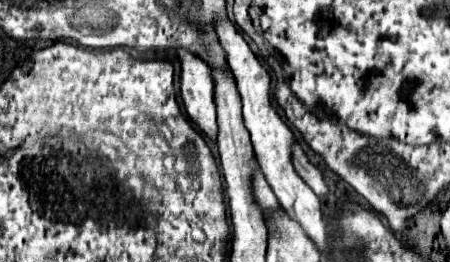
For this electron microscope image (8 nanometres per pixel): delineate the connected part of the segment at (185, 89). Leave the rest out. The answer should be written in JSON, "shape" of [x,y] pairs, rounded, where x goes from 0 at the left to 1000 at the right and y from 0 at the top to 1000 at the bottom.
{"shape":[[[391,183],[400,221],[400,359],[409,412],[427,466],[444,481],[444,496],[480,534],[480,405],[476,405],[476,328],[467,298],[467,260],[453,229],[436,221],[436,206]]]}

